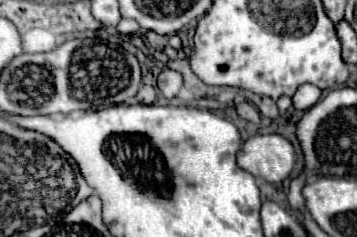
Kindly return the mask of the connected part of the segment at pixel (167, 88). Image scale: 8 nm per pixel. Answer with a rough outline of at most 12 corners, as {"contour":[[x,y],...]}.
{"contour":[[172,69],[158,75],[158,89],[174,99],[182,89],[182,75]]}

